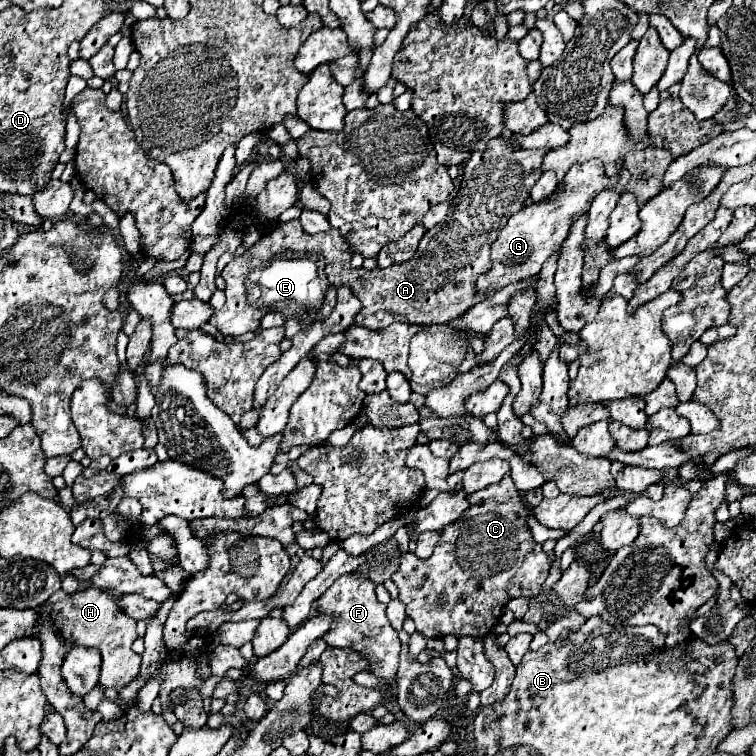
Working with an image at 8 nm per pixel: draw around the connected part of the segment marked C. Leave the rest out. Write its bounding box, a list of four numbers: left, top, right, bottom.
[392,476,556,638]

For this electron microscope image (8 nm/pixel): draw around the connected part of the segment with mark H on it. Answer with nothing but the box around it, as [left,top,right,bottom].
[50,588,140,690]

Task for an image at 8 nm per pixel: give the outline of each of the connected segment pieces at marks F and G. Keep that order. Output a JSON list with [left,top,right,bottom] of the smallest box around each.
[[318,574,402,696],[476,160,614,292]]

